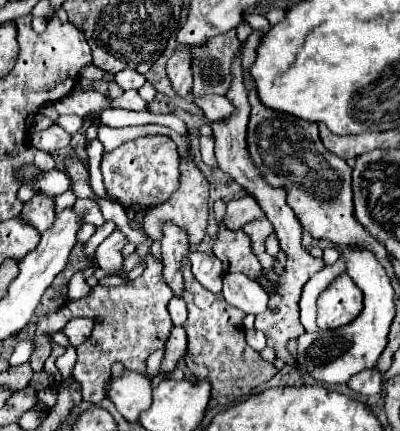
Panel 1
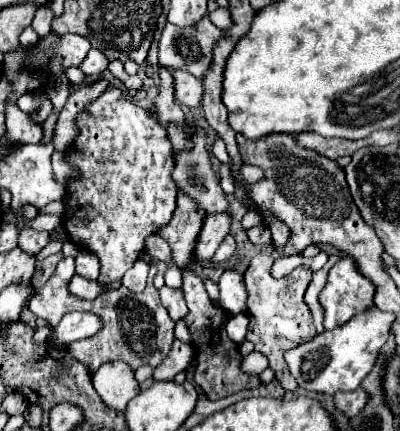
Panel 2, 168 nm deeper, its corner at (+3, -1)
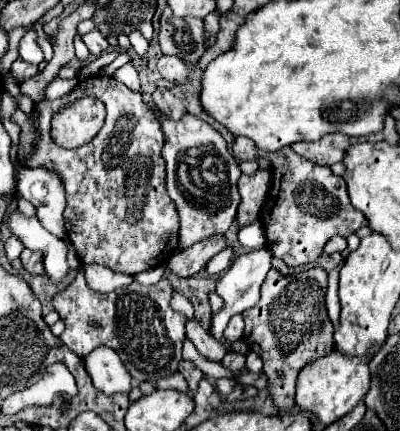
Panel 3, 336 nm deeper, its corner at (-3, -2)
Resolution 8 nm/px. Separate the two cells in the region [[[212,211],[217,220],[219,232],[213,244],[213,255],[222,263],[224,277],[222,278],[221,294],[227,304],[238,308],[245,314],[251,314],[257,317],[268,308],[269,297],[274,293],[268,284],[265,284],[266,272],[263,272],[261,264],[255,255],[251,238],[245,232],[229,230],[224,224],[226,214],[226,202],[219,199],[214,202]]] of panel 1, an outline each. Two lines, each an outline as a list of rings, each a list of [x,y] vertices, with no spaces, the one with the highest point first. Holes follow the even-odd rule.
[[[219,199],[214,202],[212,211],[217,220],[219,232],[213,244],[213,255],[222,263],[224,273],[242,273],[249,279],[262,284],[267,295],[274,291],[265,284],[266,272],[255,255],[251,238],[245,232],[229,230],[224,224],[226,202]]]
[[[224,273],[220,293],[227,304],[245,312],[246,315],[257,317],[268,308],[270,295],[267,295],[262,284],[242,273]]]

